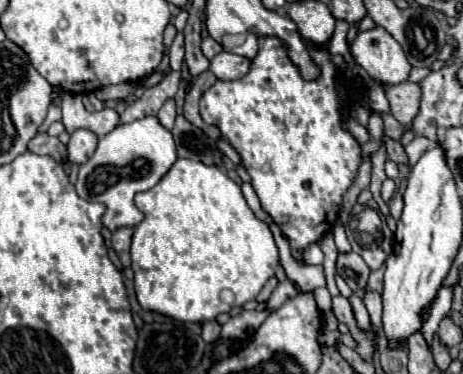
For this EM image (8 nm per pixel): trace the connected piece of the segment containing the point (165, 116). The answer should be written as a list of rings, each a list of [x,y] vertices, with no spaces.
[[[167,100],[167,102],[163,104],[163,108],[159,110],[159,114],[157,114],[157,120],[159,120],[159,124],[161,124],[163,128],[171,130],[171,128],[173,128],[173,122],[175,122],[175,116],[177,116],[177,112],[175,112],[175,102],[173,102],[173,100]]]

